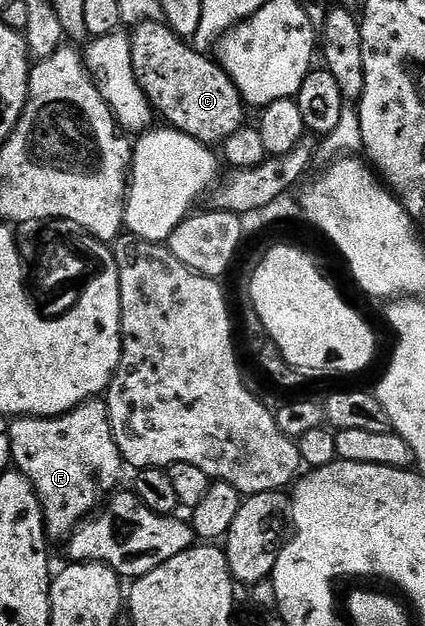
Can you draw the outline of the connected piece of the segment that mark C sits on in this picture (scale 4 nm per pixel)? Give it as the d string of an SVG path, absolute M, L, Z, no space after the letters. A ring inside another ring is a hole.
M168 21L162 22L140 22L132 27L129 34L131 44L131 68L135 68L135 80L139 88L143 88L145 95L149 97L149 104L158 115L166 118L172 129L183 132L195 140L199 140L210 148L220 147L235 132L246 125L247 107L241 99L239 88L227 76L227 72L208 53L194 48L186 39L171 29Z

